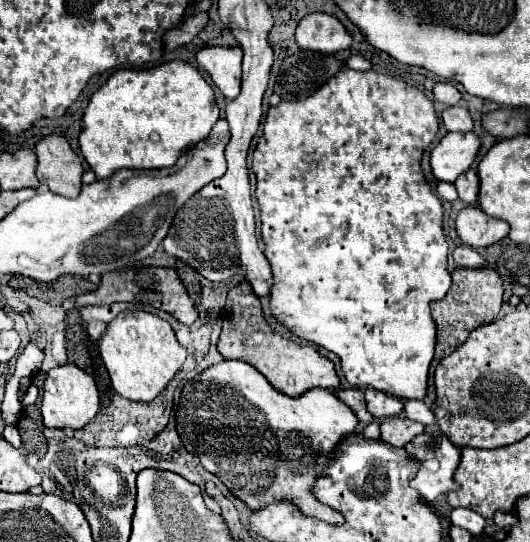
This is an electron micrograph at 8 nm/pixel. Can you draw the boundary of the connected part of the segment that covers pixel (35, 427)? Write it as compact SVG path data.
M40 399L26 407L22 411L24 417L18 419L18 429L22 435L22 449L26 449L28 453L36 453L38 457L42 457L46 453L46 437L42 433L44 423L42 423L42 415L40 415Z

